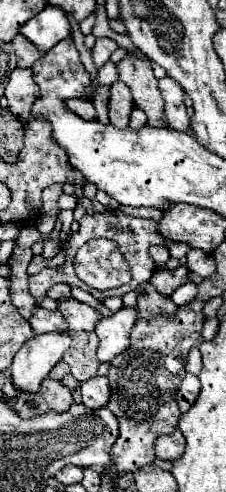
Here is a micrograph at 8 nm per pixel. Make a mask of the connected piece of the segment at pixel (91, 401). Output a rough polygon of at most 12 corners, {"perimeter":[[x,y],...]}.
{"perimeter":[[92,377],[80,385],[82,403],[104,407],[110,397],[106,377]]}

